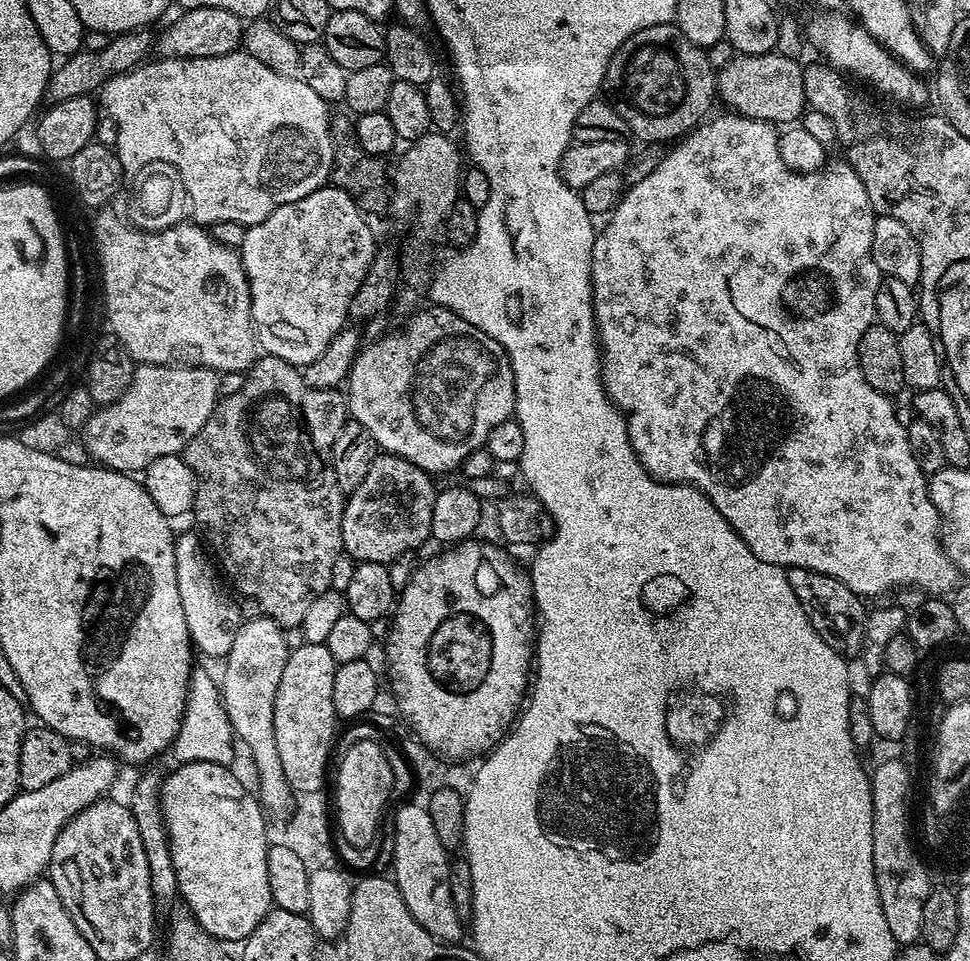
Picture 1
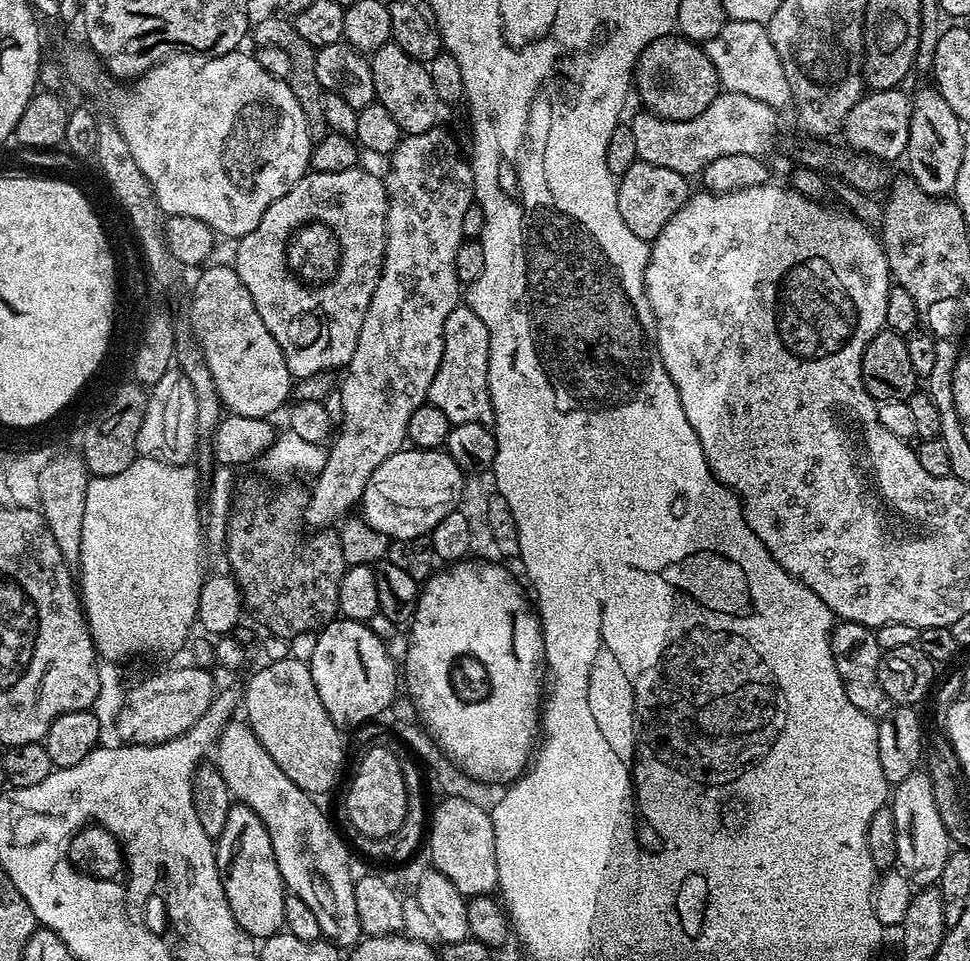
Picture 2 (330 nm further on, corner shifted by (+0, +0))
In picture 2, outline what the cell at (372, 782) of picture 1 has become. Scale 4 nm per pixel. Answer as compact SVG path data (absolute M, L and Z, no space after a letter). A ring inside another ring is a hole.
M372 748L360 760L352 781L348 784L348 793L344 796L344 808L348 811L348 820L368 840L386 838L402 826L402 818L406 818L408 799L406 798L406 782L402 782L402 766L398 762L396 752L388 748Z

